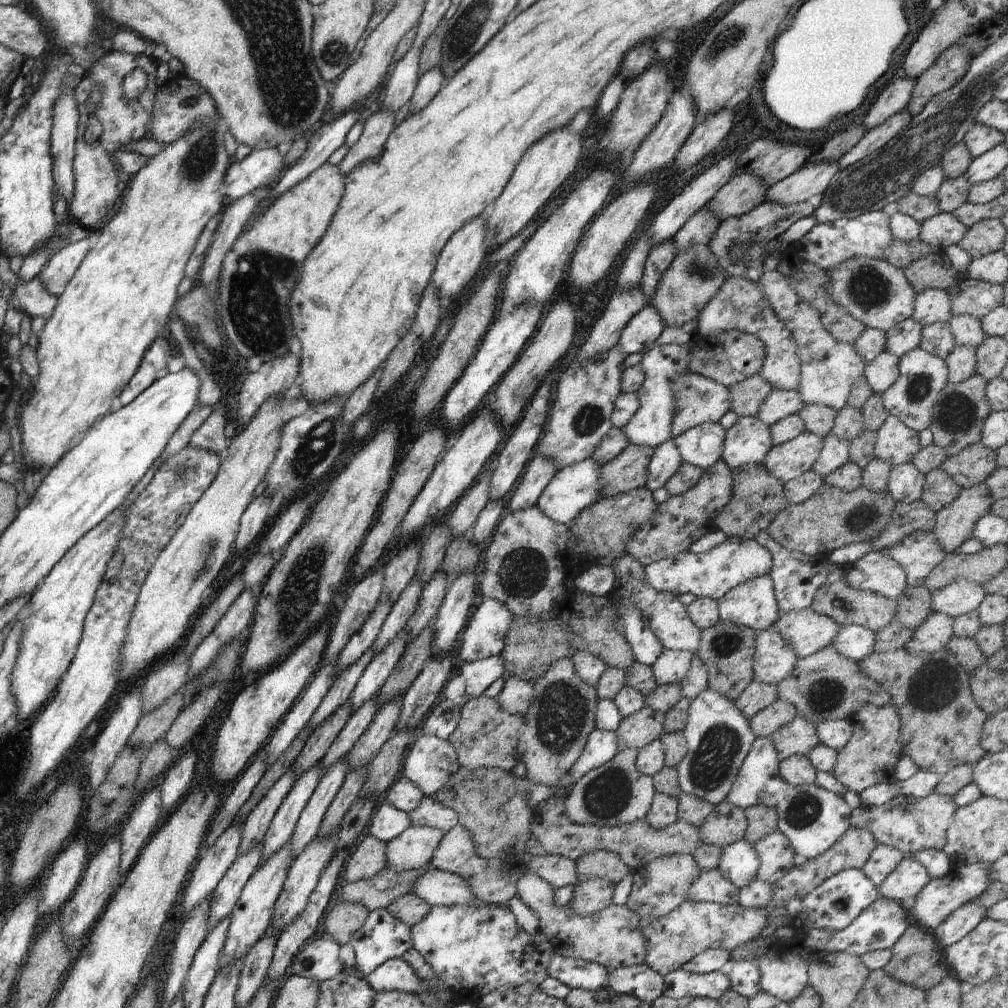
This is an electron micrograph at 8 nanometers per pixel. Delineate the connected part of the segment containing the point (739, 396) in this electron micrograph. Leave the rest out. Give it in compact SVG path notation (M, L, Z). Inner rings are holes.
M756 374L728 387L728 390L732 399L732 411L739 417L756 417L773 388L760 374Z

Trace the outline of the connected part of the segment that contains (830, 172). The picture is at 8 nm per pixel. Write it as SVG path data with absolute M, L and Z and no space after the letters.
M839 160L806 165L767 188L766 201L778 202L782 206L809 201L812 196L824 193L840 171Z

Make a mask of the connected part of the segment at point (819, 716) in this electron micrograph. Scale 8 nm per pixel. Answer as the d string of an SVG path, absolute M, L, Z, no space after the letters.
M831 644L810 656L797 659L792 674L777 684L778 699L795 706L797 714L813 725L824 720L846 719L852 712L858 712L862 704L890 706L893 704L888 691L868 678L856 661L838 654Z

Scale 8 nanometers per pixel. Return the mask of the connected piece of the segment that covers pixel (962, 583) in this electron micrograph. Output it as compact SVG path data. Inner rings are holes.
M964 578L954 580L931 593L930 608L933 612L946 613L950 618L976 611L987 594L983 585Z

